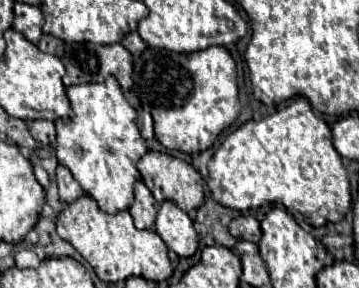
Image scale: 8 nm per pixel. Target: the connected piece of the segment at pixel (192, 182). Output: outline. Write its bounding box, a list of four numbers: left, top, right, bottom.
[137,150,203,212]

